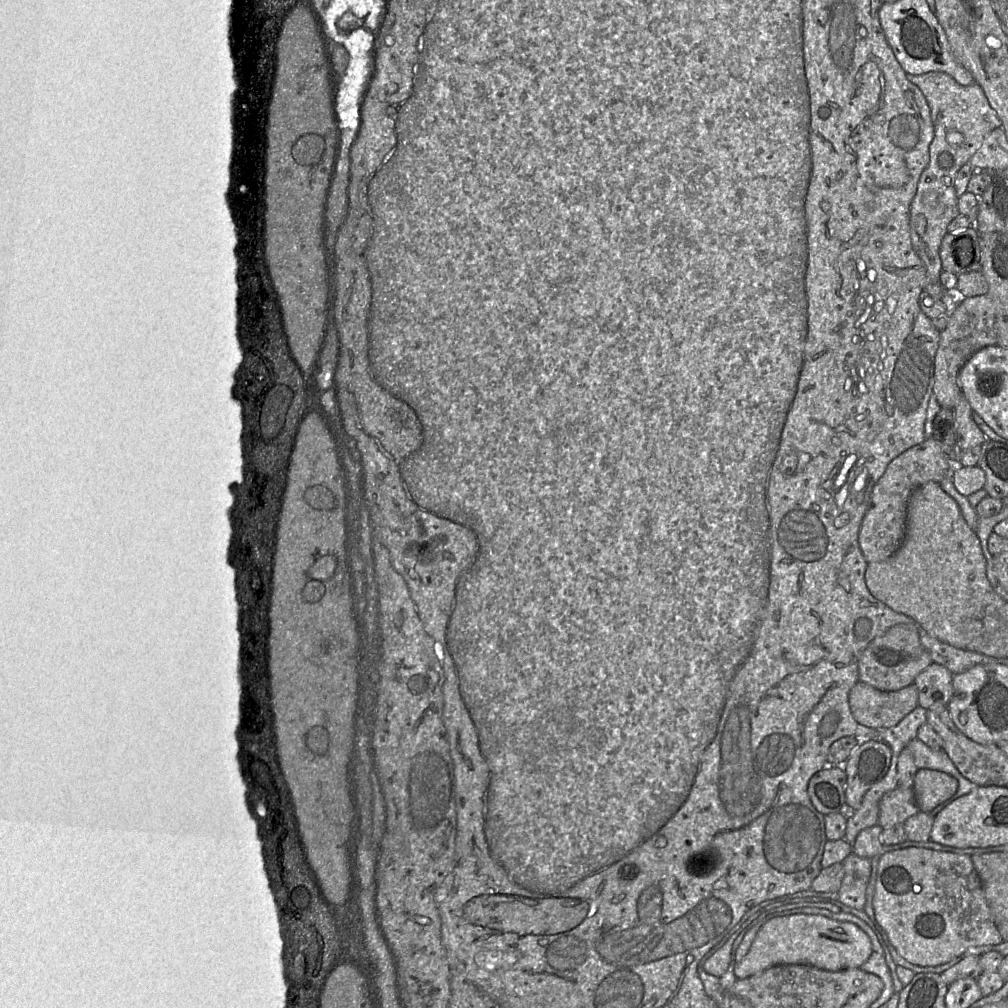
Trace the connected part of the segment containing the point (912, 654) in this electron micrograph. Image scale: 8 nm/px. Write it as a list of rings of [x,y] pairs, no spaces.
[[[899,624],[873,639],[858,661],[858,680],[880,691],[897,691],[913,683],[918,674],[932,664],[913,625]]]

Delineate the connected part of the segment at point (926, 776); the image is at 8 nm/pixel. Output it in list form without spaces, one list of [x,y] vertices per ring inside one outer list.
[[[918,769],[913,784],[915,802],[919,811],[930,813],[955,795],[957,780],[941,771]]]

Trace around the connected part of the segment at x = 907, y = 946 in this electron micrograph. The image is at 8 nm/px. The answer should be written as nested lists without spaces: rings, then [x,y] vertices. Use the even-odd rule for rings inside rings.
[[[916,847],[883,854],[872,904],[875,918],[891,944],[917,966],[942,965],[973,948],[1003,941],[968,855]]]

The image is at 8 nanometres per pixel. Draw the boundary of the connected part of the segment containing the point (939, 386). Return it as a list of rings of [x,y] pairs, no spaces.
[[[987,294],[958,298],[950,309],[950,320],[940,333],[934,360],[933,395],[941,407],[953,409],[962,396],[958,385],[958,373],[966,361],[978,350],[997,344],[995,307]]]

